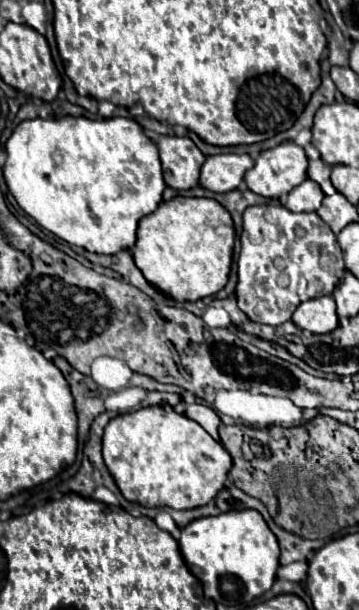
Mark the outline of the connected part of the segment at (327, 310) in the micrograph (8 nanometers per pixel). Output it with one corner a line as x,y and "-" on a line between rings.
321,296
299,304
293,312
293,322
301,330
309,330
313,334
333,332
337,328
335,300
331,296

